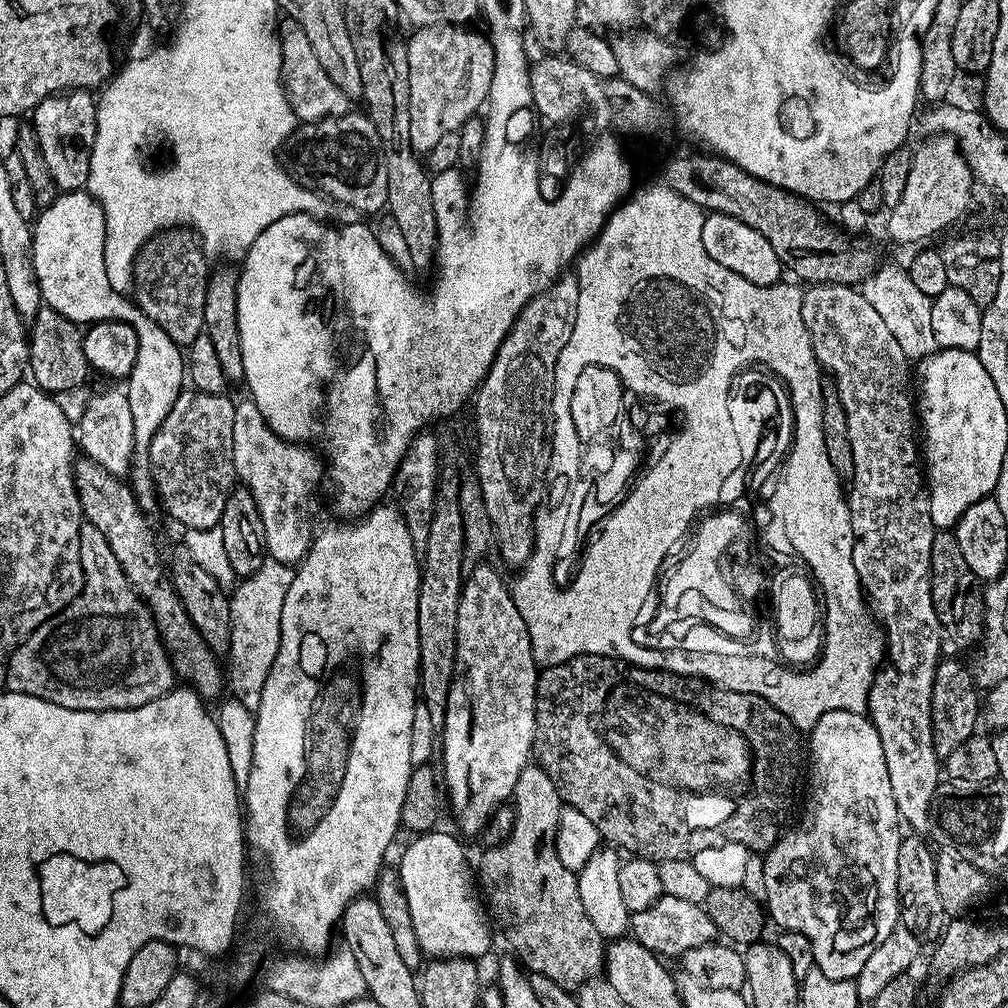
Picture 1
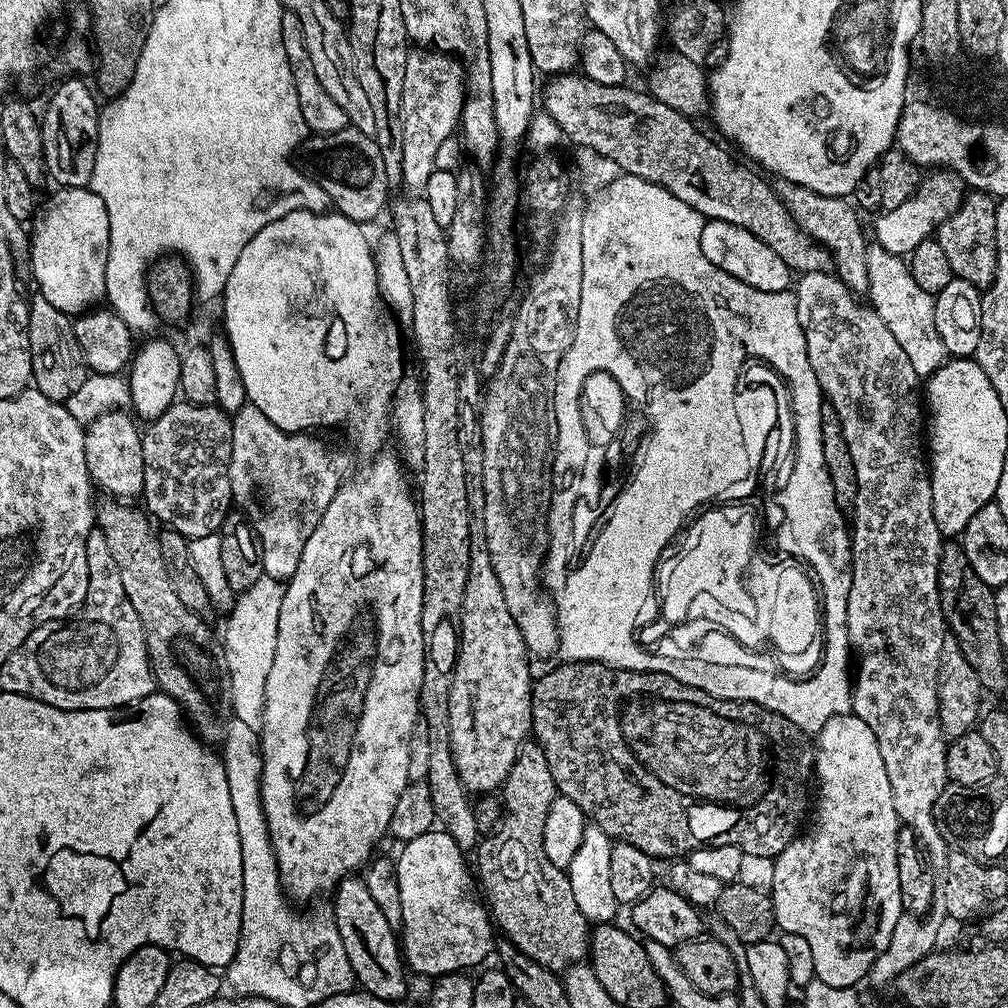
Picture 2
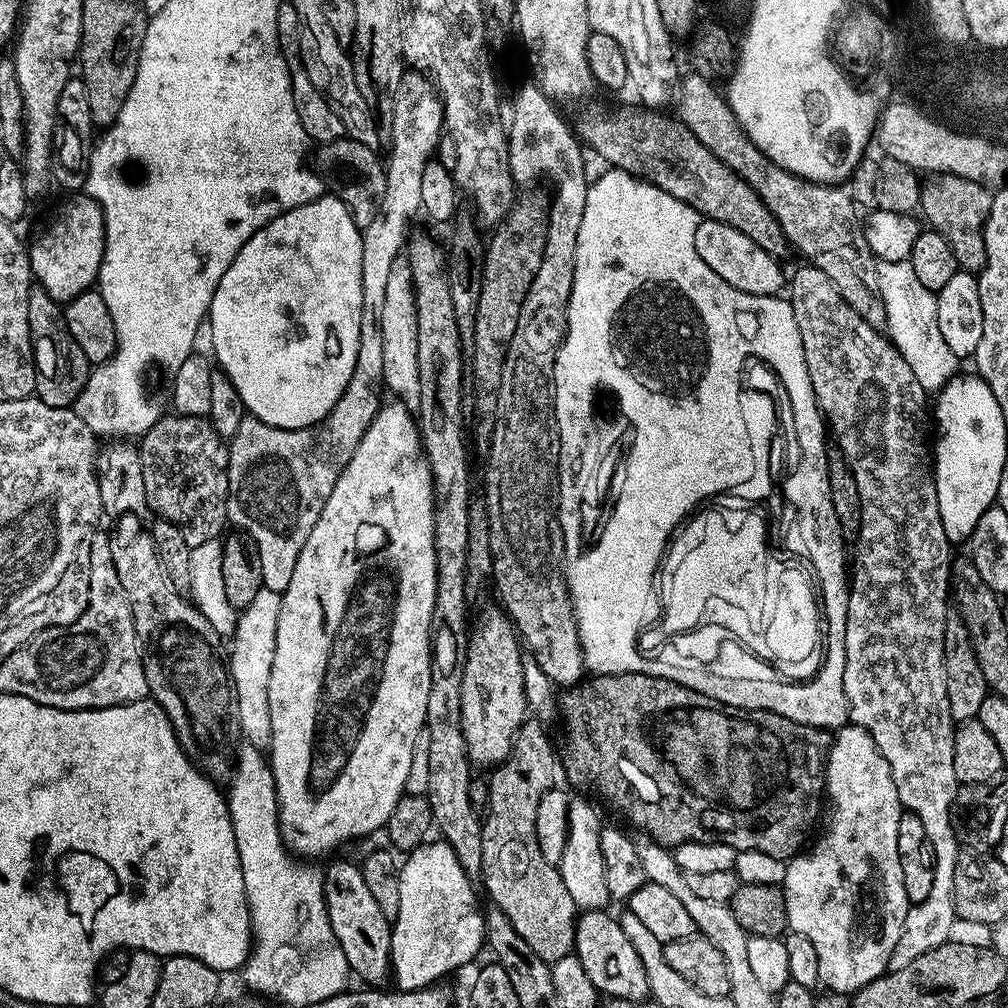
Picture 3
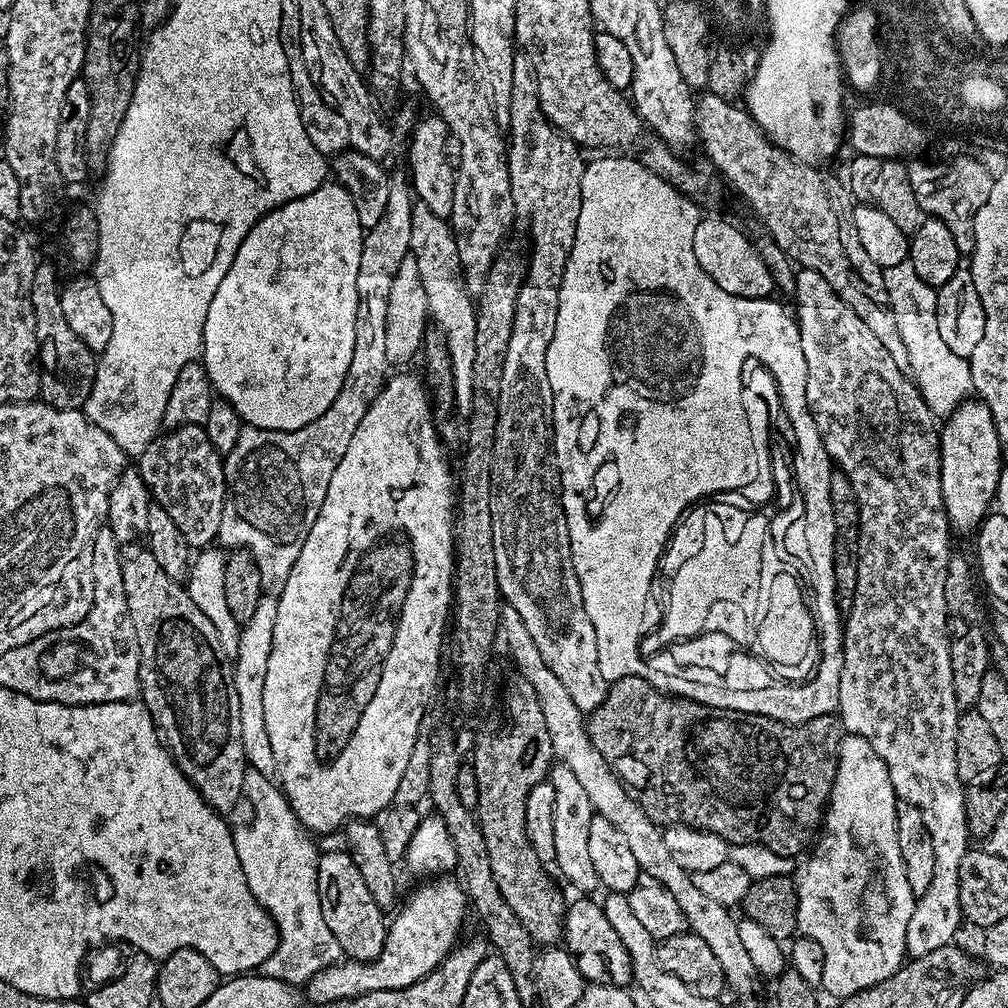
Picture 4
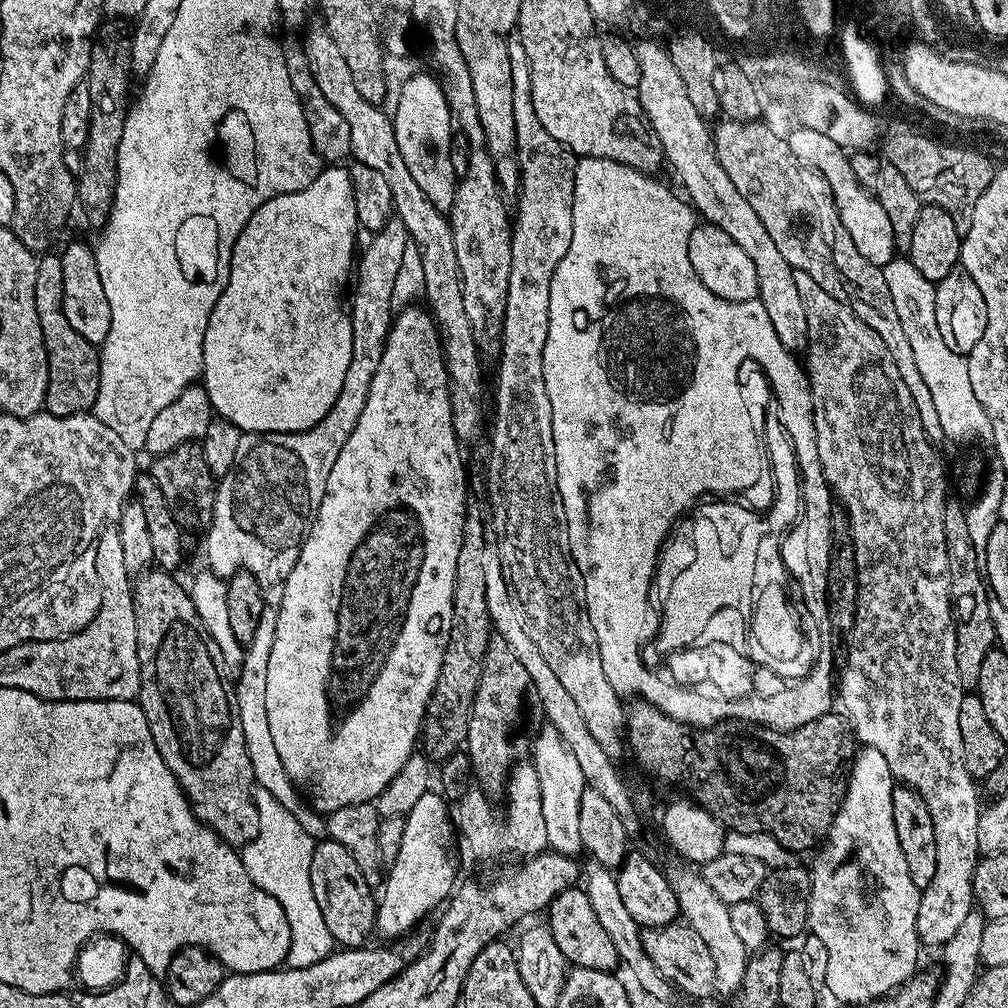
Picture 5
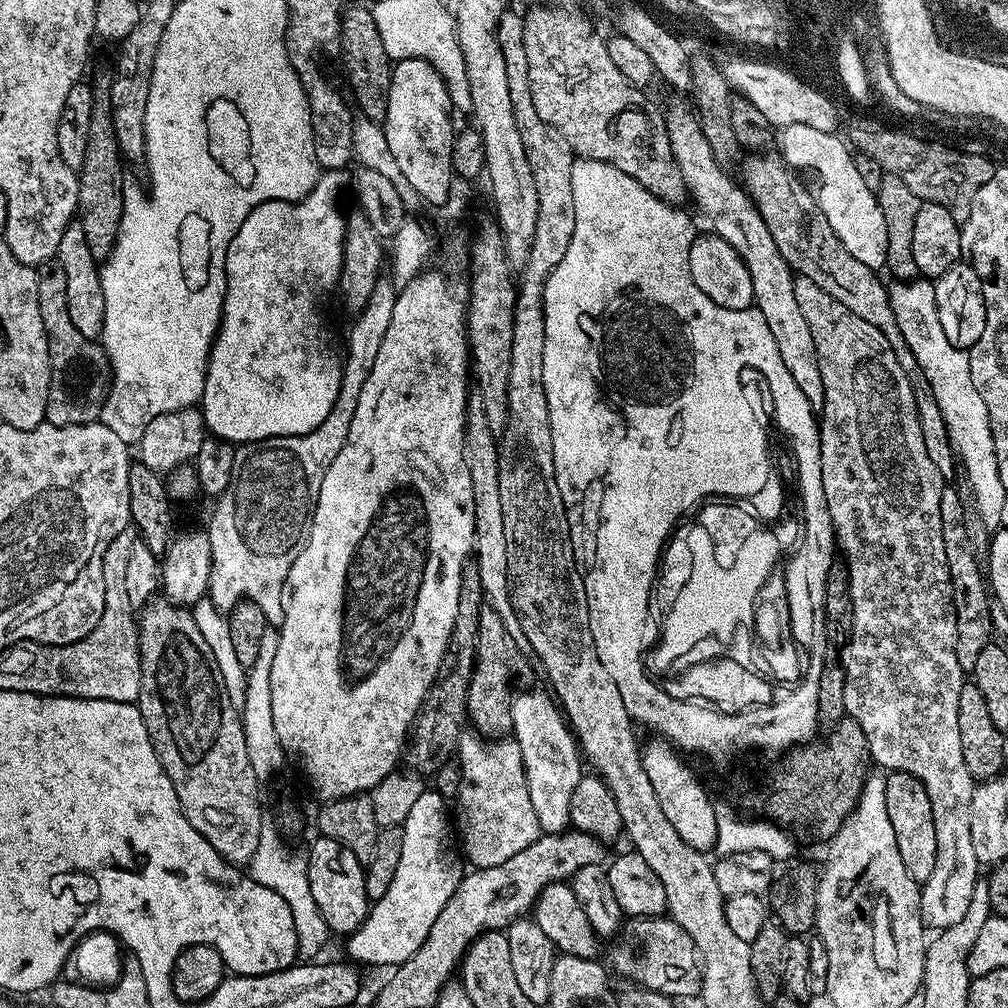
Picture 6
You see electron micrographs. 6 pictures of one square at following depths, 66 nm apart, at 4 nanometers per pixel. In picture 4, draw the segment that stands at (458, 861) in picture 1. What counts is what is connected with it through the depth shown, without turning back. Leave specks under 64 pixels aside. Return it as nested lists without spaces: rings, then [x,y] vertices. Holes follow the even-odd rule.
[[[436,878],[421,884],[418,890],[408,896],[408,901],[399,905],[396,917],[391,917],[387,925],[388,933],[382,946],[382,954],[373,960],[349,960],[343,963],[335,963],[314,974],[312,980],[306,985],[306,991],[310,999],[316,1006],[323,1006],[326,1002],[338,1002],[339,1000],[349,1000],[362,994],[370,994],[378,990],[402,990],[406,986],[414,986],[414,982],[420,981],[428,973],[439,968],[445,957],[452,952],[456,944],[459,943],[460,926],[465,914],[468,914],[467,893],[463,887],[455,880],[450,878]]]

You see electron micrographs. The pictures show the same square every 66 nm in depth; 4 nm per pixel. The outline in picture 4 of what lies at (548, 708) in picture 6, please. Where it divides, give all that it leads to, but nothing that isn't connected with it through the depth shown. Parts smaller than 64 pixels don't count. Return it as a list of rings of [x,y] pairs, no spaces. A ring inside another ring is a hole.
[[[560,762],[551,769],[550,782],[554,786],[554,854],[556,855],[555,867],[560,867],[560,872],[576,888],[581,888],[581,893],[592,894],[597,891],[598,881],[594,874],[594,862],[590,862],[590,822],[594,815],[590,798],[586,798],[586,790],[582,790],[574,770]]]

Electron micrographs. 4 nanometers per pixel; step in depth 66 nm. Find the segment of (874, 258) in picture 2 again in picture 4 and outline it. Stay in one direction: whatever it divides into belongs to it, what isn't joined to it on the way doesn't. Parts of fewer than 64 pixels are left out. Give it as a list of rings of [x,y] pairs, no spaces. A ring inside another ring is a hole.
[[[908,260],[898,262],[898,266],[885,268],[884,281],[886,294],[890,294],[890,306],[894,310],[894,322],[898,322],[898,334],[902,334],[906,354],[910,354],[910,375],[933,417],[947,418],[973,395],[974,389],[968,360],[954,354],[938,331],[937,289],[922,282]]]

